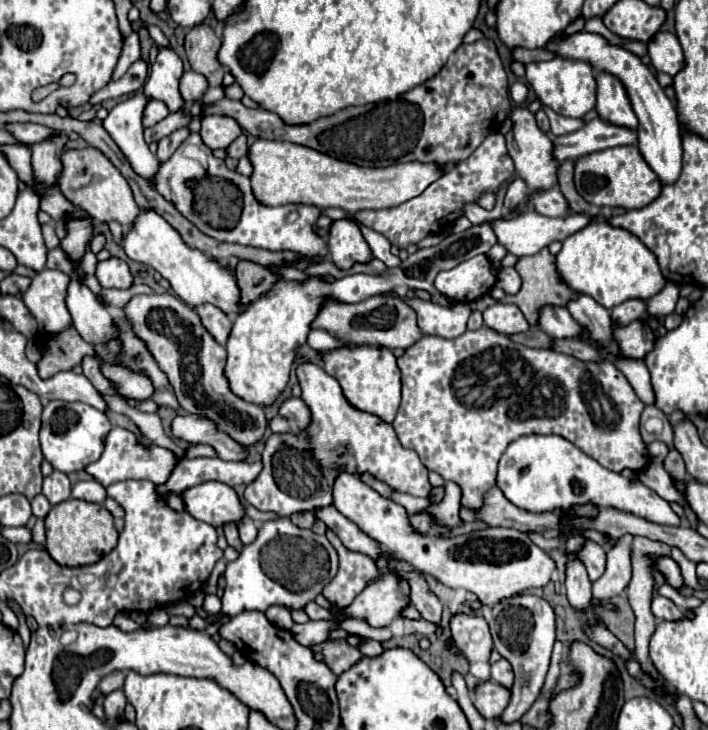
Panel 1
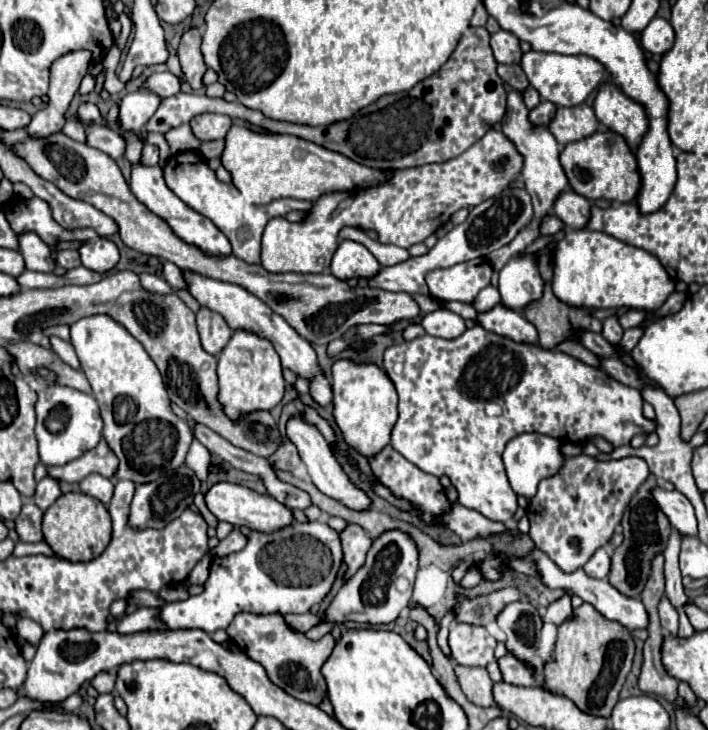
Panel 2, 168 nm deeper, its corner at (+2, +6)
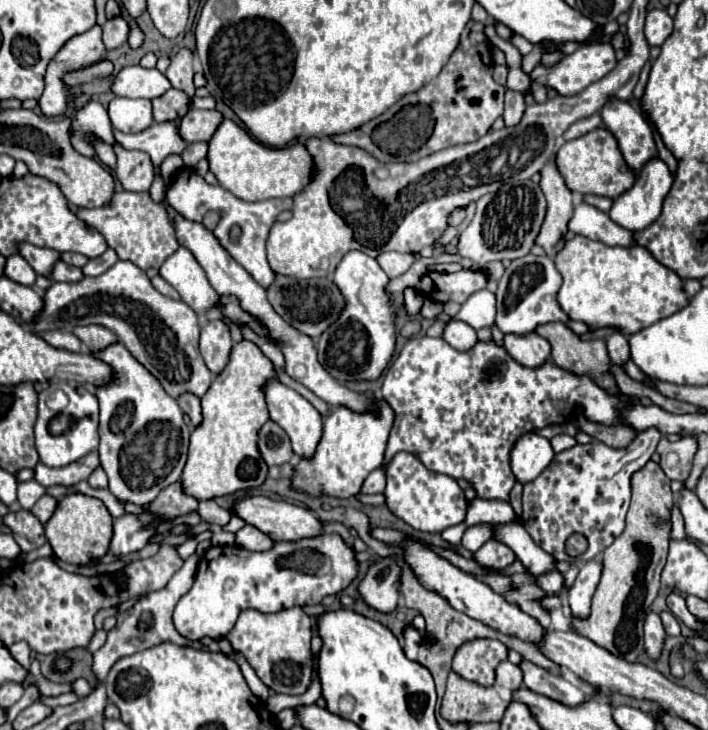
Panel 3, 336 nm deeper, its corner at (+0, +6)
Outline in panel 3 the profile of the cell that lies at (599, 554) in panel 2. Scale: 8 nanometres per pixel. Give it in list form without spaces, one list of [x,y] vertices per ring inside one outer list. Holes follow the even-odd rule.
[[[590,560],[580,568],[578,578],[574,580],[574,584],[566,596],[574,618],[584,620],[590,616],[590,604],[592,604],[596,586],[600,582],[600,572],[602,572],[602,564],[598,560]]]

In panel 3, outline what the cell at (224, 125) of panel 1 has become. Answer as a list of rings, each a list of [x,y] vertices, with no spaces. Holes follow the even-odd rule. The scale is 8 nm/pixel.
[[[188,110],[178,122],[178,132],[186,142],[208,142],[220,122],[218,110]]]

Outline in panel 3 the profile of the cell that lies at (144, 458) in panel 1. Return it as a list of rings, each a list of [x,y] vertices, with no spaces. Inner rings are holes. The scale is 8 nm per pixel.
[[[90,452],[82,460],[76,460],[70,466],[64,468],[50,468],[38,462],[34,466],[34,480],[40,482],[42,486],[74,486],[90,476],[94,468],[98,468],[98,452]]]

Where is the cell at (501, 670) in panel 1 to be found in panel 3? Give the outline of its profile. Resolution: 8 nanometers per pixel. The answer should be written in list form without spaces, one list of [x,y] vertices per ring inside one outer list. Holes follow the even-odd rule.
[[[522,662],[520,664],[522,672],[524,672],[524,684],[532,690],[538,692],[542,696],[548,696],[560,704],[566,706],[580,706],[586,700],[586,694],[576,688],[574,684],[566,682],[562,676],[556,676],[544,668],[534,666],[532,662]]]

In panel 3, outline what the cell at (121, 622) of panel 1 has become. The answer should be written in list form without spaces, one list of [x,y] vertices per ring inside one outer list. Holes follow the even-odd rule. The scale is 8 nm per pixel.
[[[322,534],[310,540],[298,542],[276,542],[270,552],[250,552],[242,546],[212,546],[198,562],[196,578],[192,588],[180,598],[174,608],[174,626],[188,640],[200,640],[204,636],[220,638],[226,636],[238,614],[246,608],[260,612],[278,612],[292,606],[318,604],[322,598],[344,590],[358,576],[358,560],[352,548],[348,548],[338,534]]]

